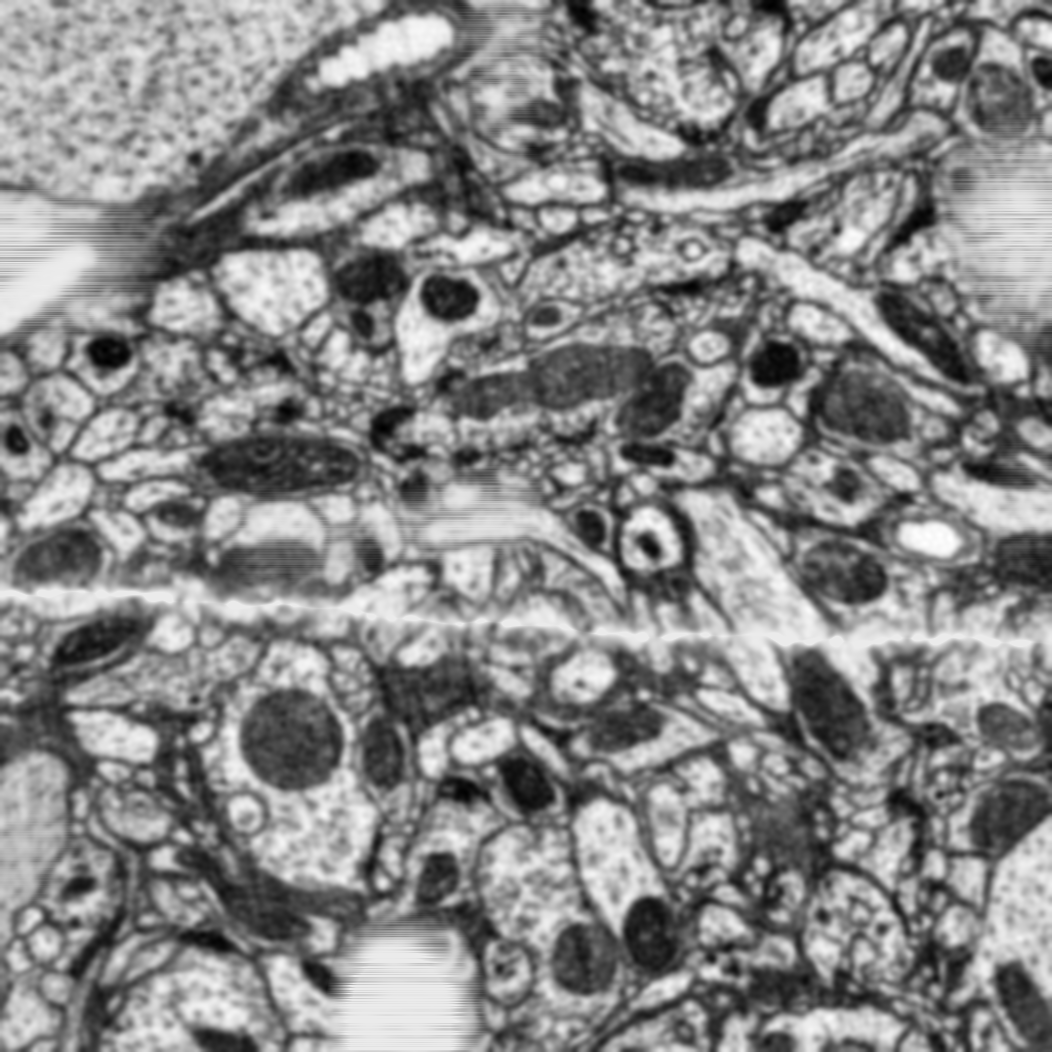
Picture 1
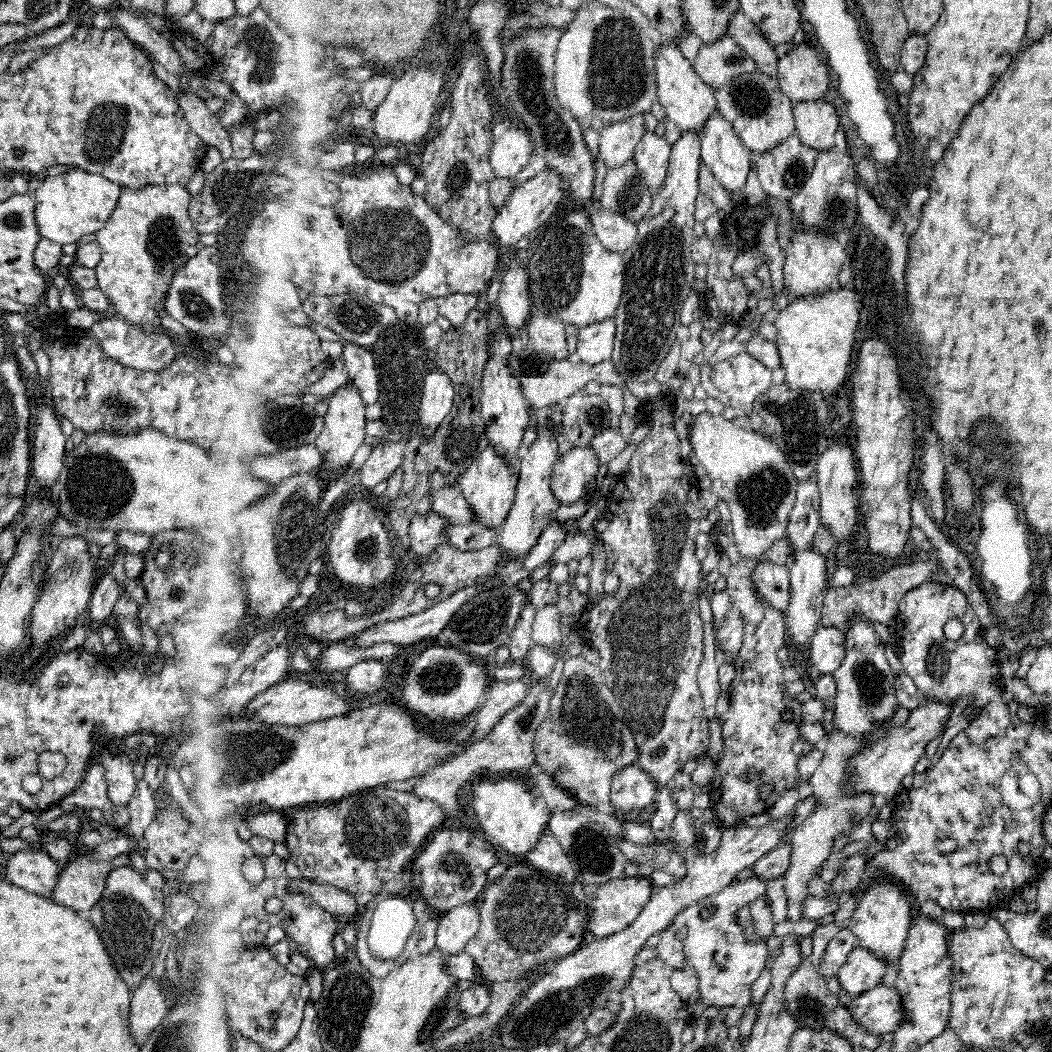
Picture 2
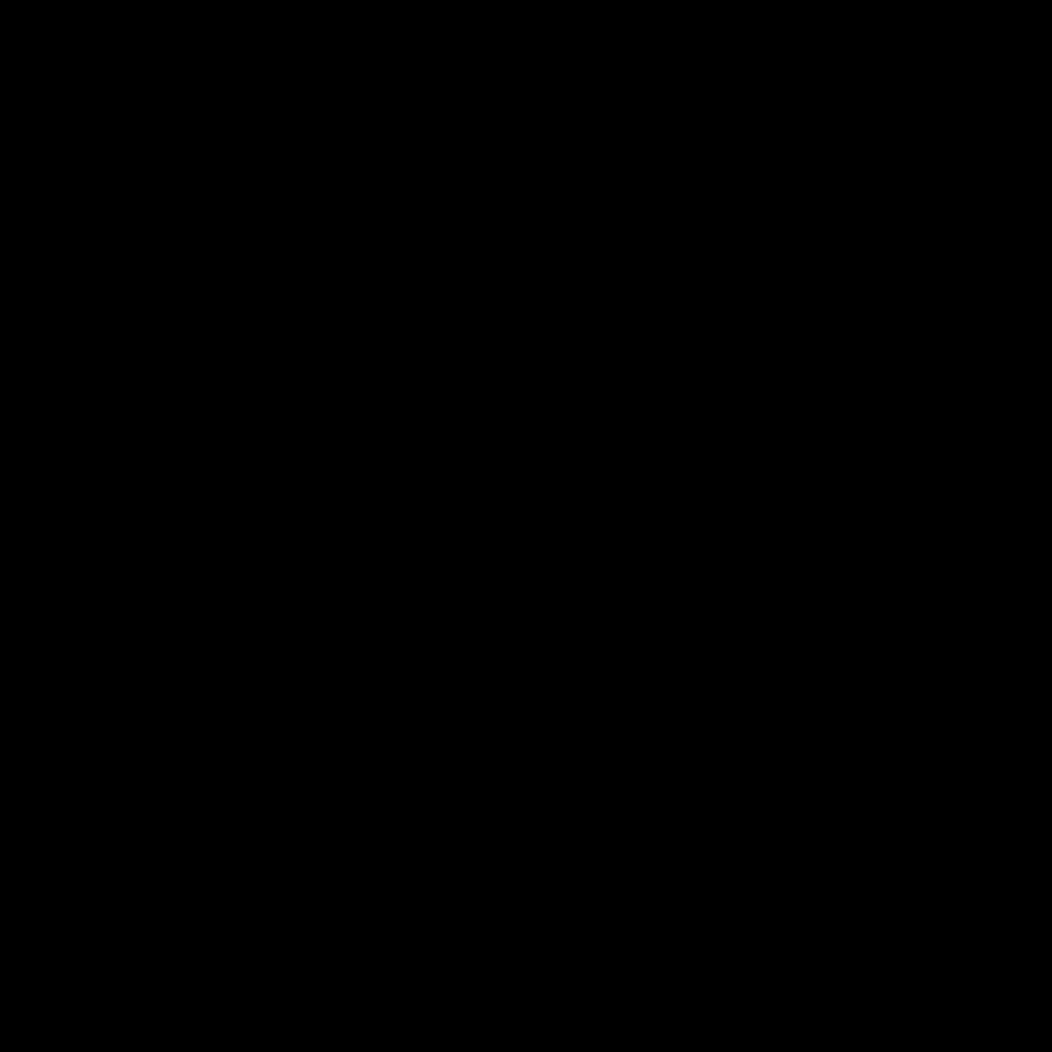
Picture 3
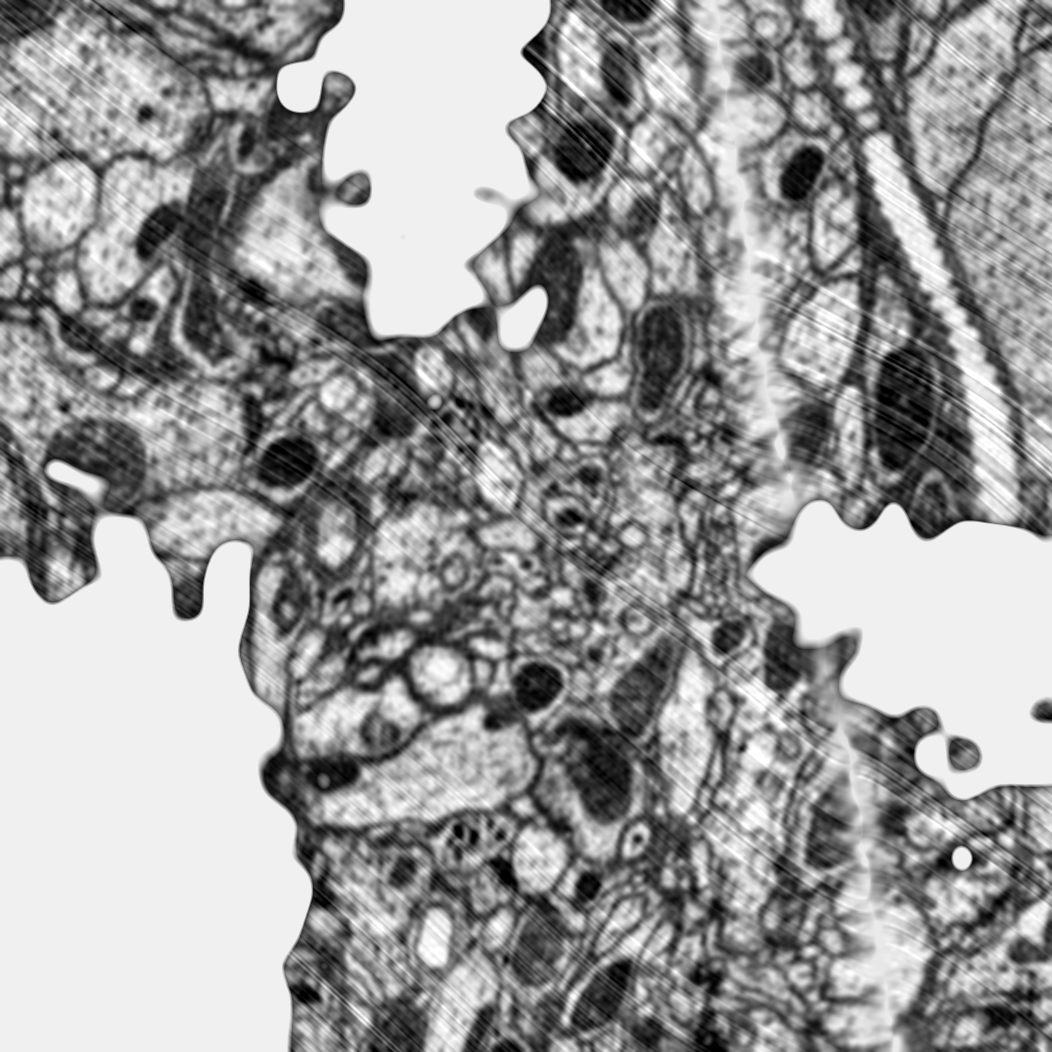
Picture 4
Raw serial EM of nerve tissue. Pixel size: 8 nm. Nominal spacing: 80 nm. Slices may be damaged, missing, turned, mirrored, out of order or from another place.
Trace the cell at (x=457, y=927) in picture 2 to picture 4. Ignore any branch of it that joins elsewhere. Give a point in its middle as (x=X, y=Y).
(x=497, y=930)

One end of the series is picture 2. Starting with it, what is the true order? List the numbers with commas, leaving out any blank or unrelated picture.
2, 1, 4

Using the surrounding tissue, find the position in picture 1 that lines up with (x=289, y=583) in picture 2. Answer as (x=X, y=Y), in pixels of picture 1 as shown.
(x=649, y=717)

